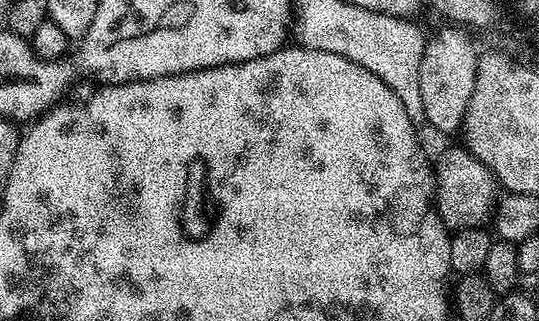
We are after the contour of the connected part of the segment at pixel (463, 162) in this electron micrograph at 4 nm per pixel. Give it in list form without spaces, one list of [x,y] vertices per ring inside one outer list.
[[[456,144],[456,146],[449,147],[448,150],[441,151],[439,159],[434,159],[433,173],[435,175],[435,209],[439,211],[439,218],[448,231],[454,232],[474,226],[483,226],[486,218],[488,221],[492,217],[497,203],[495,177],[491,175],[489,168],[485,168],[485,164],[481,164],[481,160],[474,158],[462,145]]]

